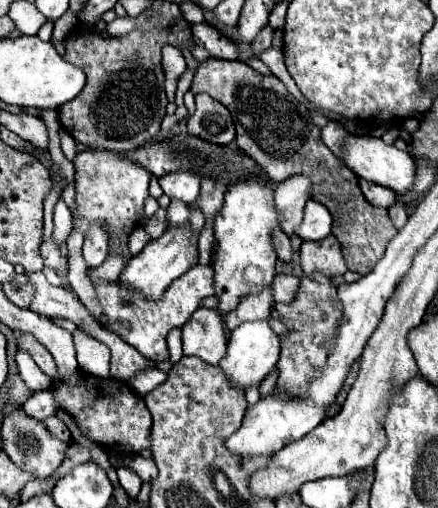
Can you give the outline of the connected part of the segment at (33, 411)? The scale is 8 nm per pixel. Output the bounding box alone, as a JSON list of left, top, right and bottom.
[24,390,58,420]

